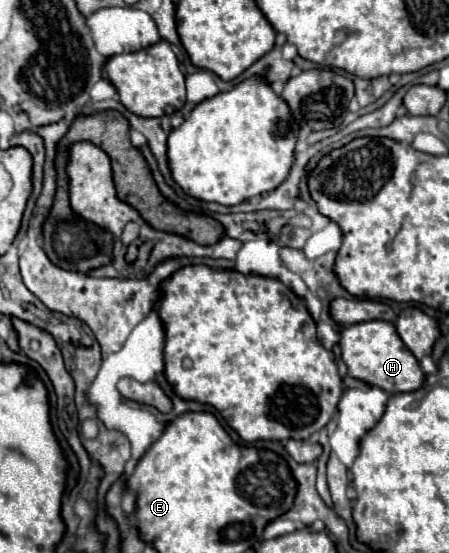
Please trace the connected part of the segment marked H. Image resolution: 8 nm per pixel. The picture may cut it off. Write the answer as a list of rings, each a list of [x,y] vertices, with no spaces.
[[[362,321],[348,325],[340,331],[340,357],[348,367],[348,375],[370,385],[376,385],[388,393],[416,391],[424,383],[424,373],[416,357],[400,341],[396,327],[386,321]]]

